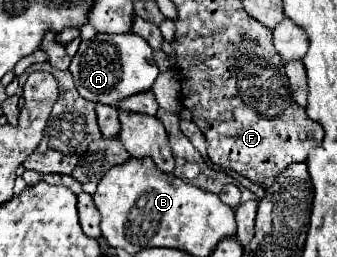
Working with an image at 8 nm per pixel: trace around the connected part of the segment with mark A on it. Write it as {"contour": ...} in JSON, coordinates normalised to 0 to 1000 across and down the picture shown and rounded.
{"contour":[[[374,125],[243,163],[226,218],[214,226],[208,280],[220,296],[226,350],[243,381],[344,412],[362,381],[445,350],[469,296],[469,257],[457,241],[451,187],[433,171],[433,156],[392,125]]]}

